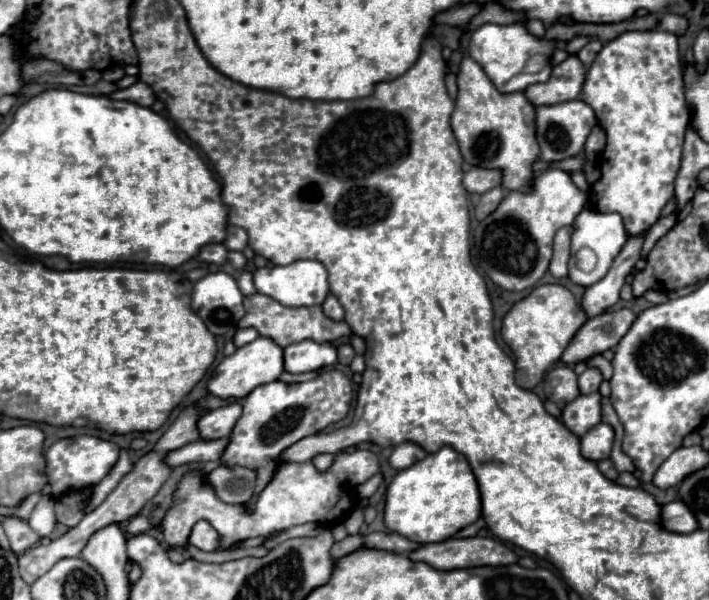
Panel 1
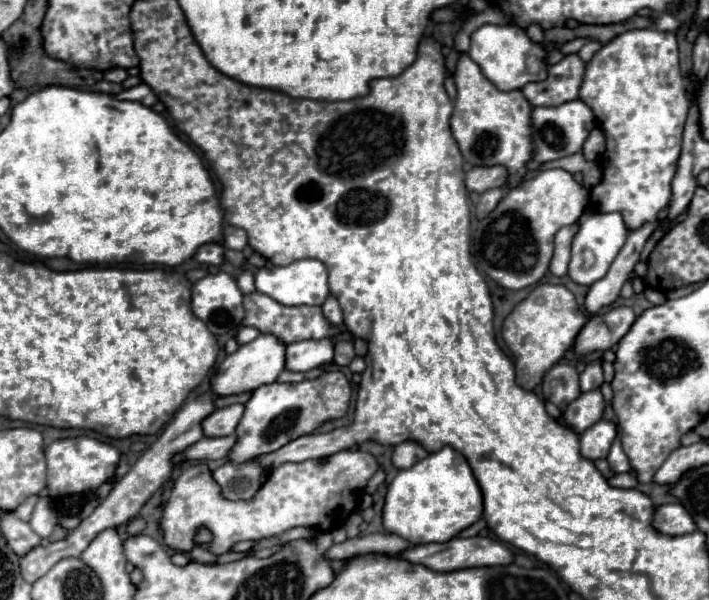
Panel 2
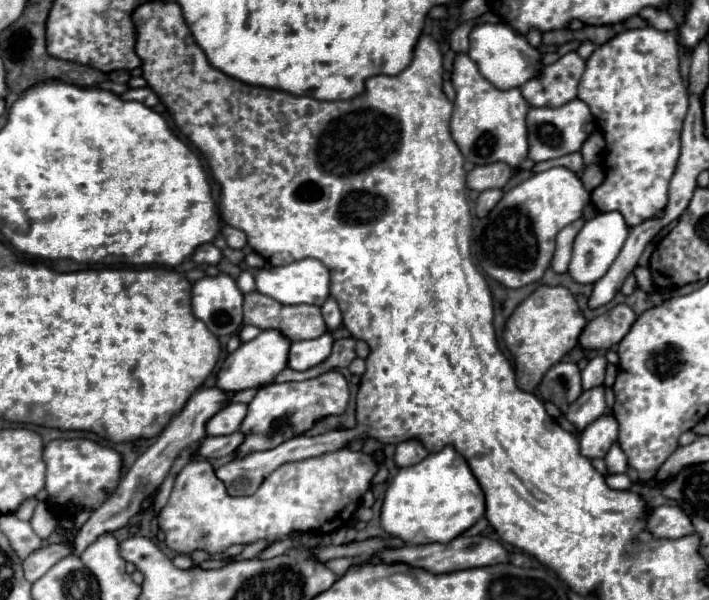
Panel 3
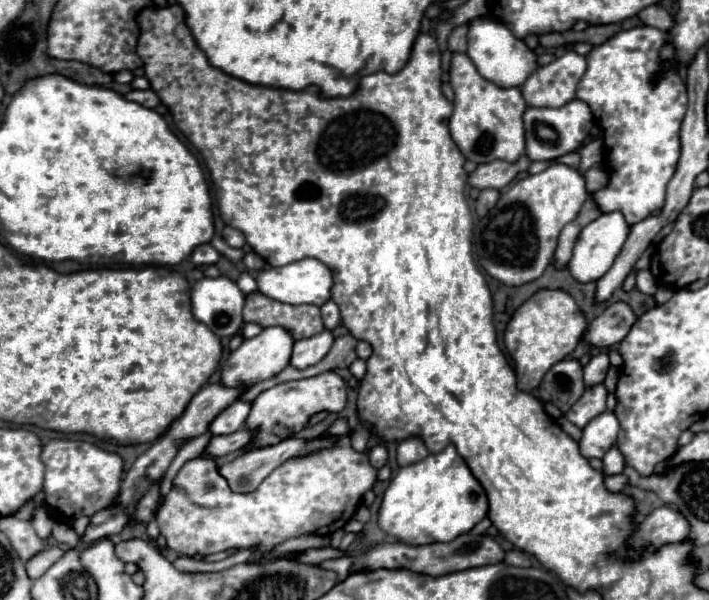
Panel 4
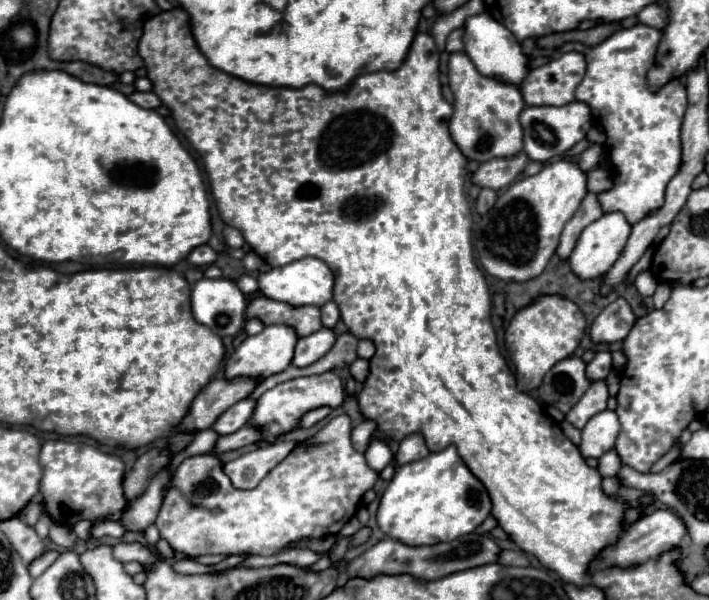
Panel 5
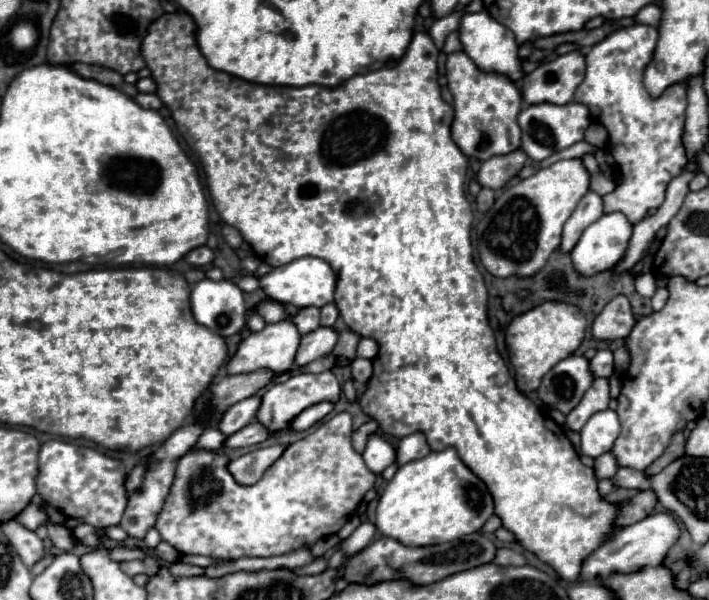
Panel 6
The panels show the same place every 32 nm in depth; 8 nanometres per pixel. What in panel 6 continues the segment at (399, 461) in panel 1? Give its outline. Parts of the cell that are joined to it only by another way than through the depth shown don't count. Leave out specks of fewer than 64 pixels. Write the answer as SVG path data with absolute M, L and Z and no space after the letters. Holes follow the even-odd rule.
M416 432L416 434L410 434L410 436L400 440L400 446L398 446L398 452L396 452L396 464L402 466L402 464L408 464L412 460L420 460L428 454L430 454L430 448L426 444L424 434Z

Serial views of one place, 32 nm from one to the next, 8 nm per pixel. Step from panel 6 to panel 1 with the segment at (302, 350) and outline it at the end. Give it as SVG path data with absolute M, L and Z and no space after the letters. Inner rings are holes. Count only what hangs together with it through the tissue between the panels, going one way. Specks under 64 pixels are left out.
M304 340L284 348L284 370L290 374L304 374L336 364L338 364L338 352L332 344L318 344L314 340Z

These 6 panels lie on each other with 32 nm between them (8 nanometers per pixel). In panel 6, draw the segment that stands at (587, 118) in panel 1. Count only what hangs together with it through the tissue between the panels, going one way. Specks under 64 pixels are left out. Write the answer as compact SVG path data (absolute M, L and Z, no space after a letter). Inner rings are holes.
M570 102L564 106L534 104L534 106L526 106L526 110L520 112L518 124L522 128L522 150L534 162L540 162L584 138L584 132L590 126L590 110L580 102Z

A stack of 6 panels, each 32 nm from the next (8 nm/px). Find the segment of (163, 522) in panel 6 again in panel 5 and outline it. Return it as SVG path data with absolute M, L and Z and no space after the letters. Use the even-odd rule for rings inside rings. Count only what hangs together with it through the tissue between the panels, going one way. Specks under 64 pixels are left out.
M336 416L314 438L300 442L298 450L294 450L290 458L282 460L254 490L234 490L226 474L222 474L222 464L214 454L186 458L174 474L172 486L164 498L164 506L158 512L156 526L160 536L166 538L174 552L194 558L200 554L228 556L242 552L270 556L282 552L288 542L336 534L354 516L364 492L370 490L378 480L378 472L368 466L364 454L352 448L348 432L352 432L350 418Z

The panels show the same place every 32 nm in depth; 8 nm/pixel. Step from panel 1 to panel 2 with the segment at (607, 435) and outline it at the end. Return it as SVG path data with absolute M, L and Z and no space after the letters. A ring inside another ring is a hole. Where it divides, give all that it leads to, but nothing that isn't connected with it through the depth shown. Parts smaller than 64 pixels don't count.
M600 420L580 436L580 452L588 460L606 458L616 438L616 426L608 420Z

